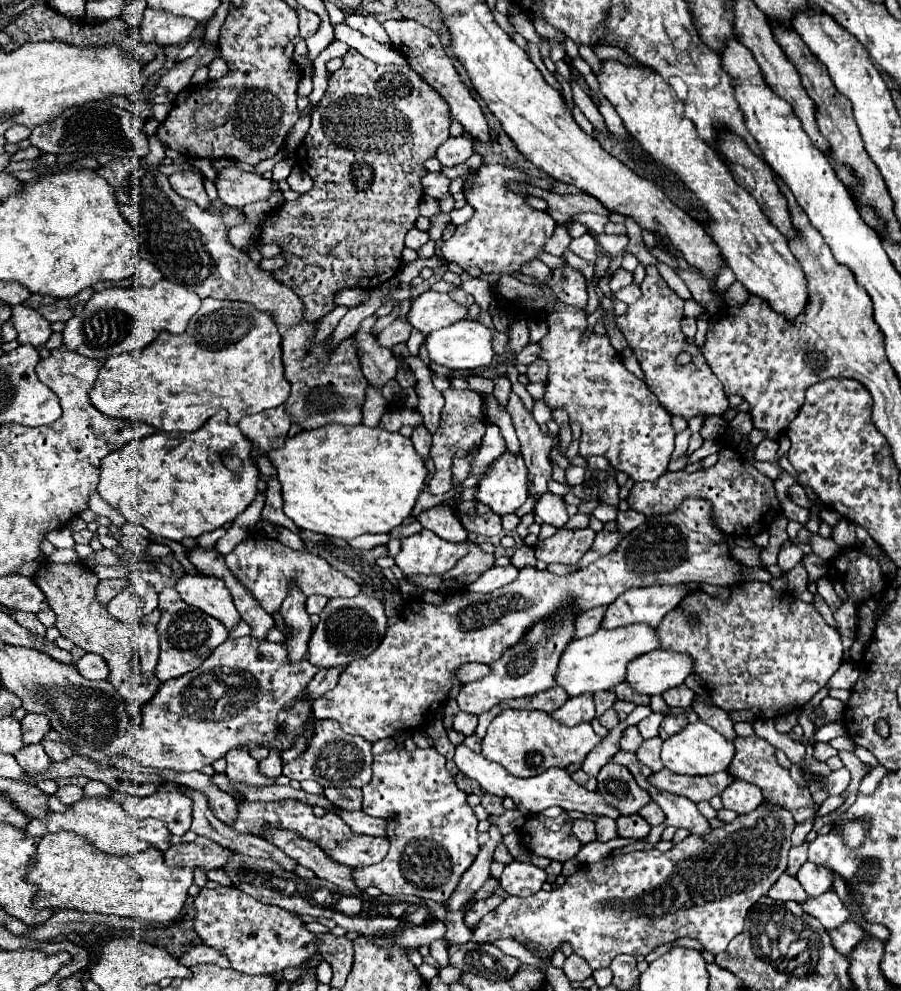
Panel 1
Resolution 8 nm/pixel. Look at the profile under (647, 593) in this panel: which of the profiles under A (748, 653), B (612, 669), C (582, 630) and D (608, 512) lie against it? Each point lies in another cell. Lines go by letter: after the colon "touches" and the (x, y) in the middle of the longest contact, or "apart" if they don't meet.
A: touches (671, 610)
B: touches (627, 626)
C: touches (602, 617)
D: apart

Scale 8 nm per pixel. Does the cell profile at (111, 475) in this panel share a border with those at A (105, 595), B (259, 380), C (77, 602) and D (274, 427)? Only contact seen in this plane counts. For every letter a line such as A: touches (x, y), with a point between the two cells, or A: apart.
A: apart
B: touches (202, 425)
C: apart
D: touches (244, 435)

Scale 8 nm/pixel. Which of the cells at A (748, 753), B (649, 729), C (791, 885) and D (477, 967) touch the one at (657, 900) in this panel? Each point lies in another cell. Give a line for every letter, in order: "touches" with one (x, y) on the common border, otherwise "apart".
A: touches (784, 808)
B: apart
C: touches (774, 882)
D: touches (481, 942)

